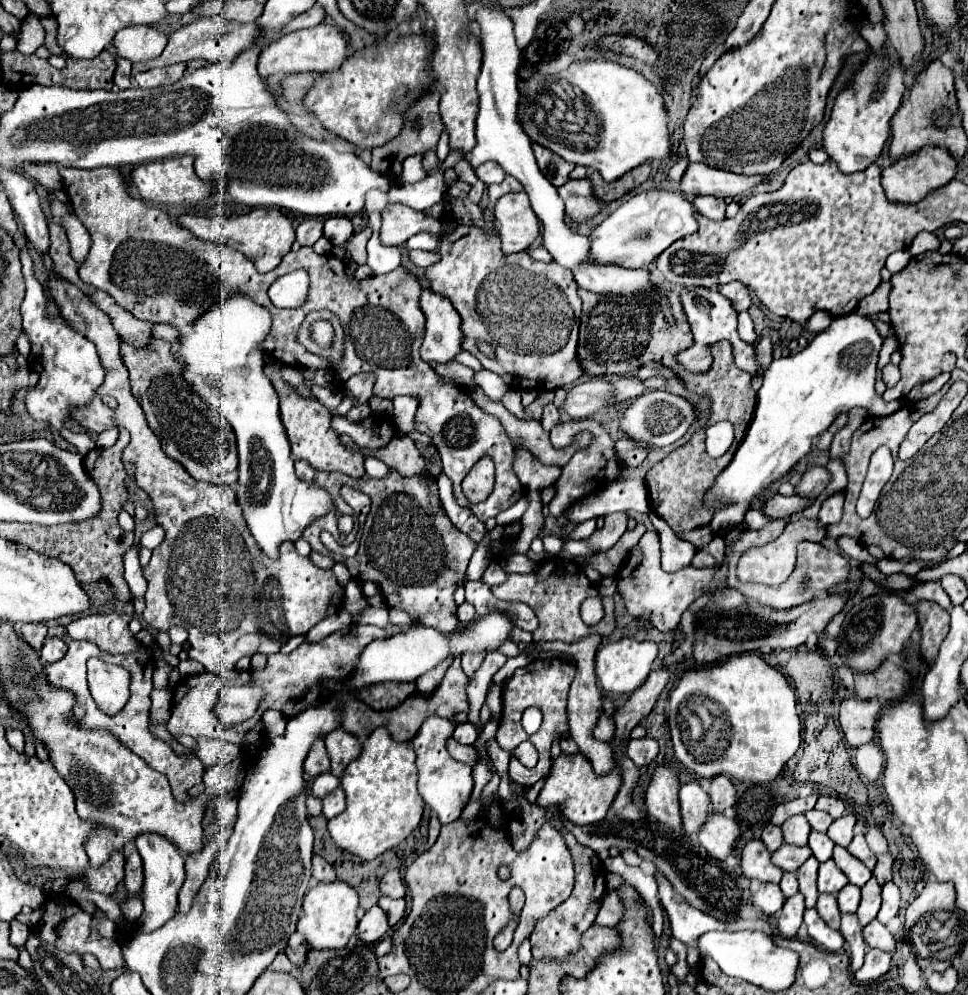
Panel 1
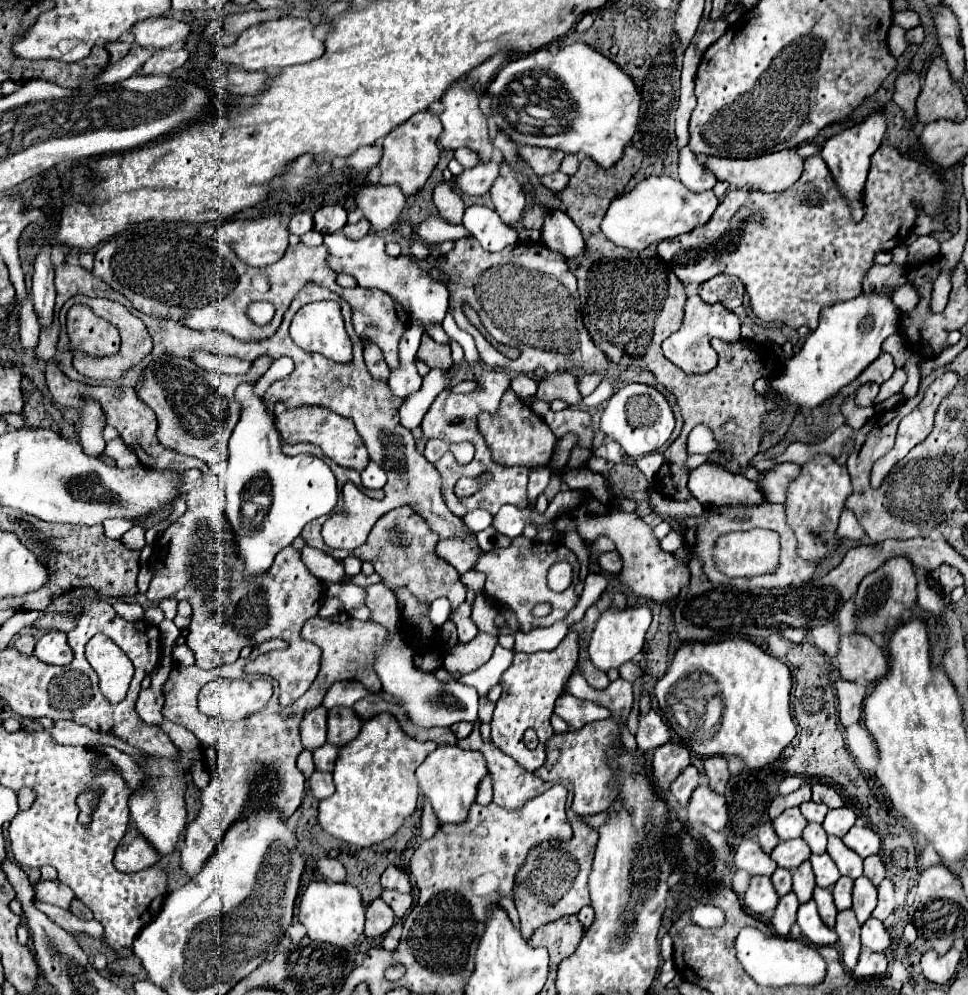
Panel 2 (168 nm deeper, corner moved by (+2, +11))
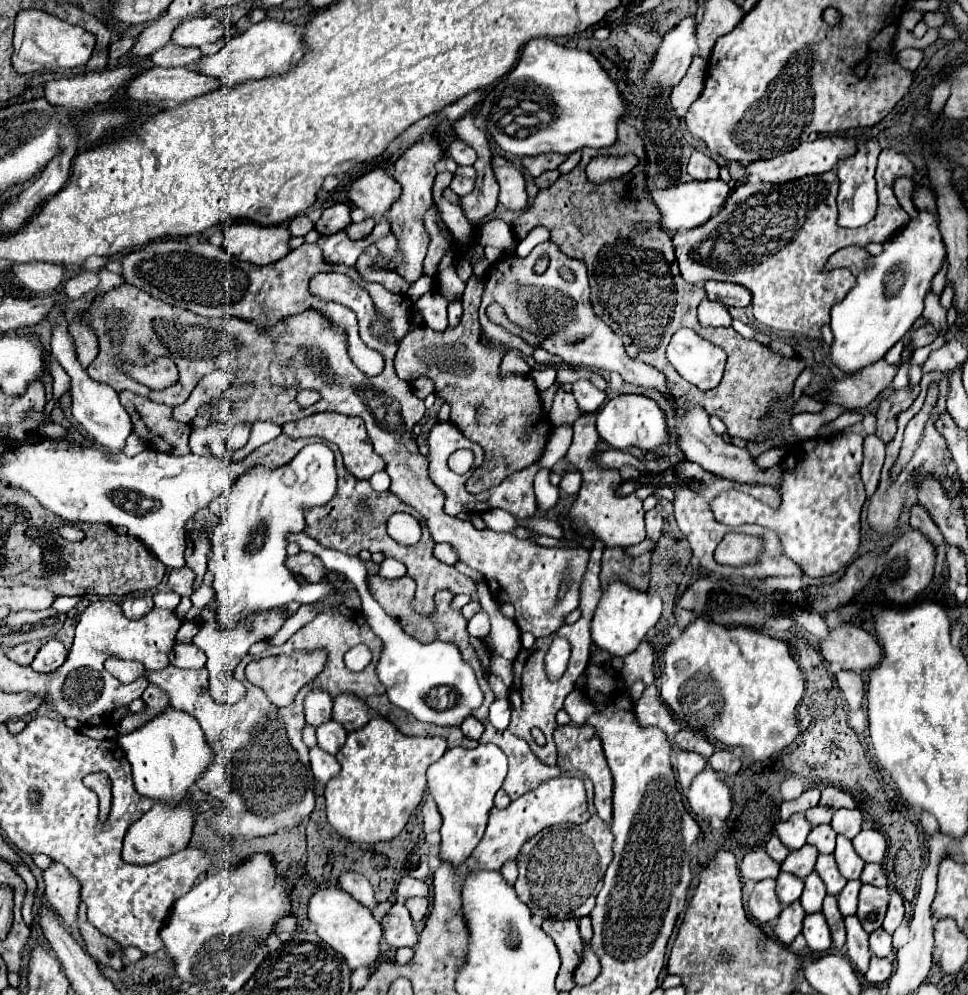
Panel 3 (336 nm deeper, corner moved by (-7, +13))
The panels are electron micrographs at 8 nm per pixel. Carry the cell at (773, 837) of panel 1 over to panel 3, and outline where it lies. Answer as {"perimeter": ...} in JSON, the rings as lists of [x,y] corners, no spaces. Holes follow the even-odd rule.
{"perimeter":[[[772,835],[770,841],[766,843],[766,851],[768,851],[768,855],[770,855],[774,861],[782,863],[782,861],[786,859],[786,855],[788,855],[790,849],[786,849],[786,845],[782,845],[782,841],[778,841],[778,835]]]}

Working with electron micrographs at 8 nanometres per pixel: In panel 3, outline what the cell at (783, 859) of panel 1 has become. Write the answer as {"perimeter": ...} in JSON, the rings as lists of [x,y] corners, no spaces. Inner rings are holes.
{"perimeter":[[[804,845],[800,851],[790,851],[786,861],[782,861],[782,871],[794,873],[798,877],[806,877],[810,875],[810,871],[814,871],[816,865],[816,857],[818,857],[818,849],[814,849],[812,845]]]}

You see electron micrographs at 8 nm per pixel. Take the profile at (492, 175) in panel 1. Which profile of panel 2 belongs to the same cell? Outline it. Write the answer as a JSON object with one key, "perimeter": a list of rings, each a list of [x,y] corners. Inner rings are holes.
{"perimeter":[[[461,147],[461,149],[455,151],[455,159],[457,159],[463,167],[475,167],[475,165],[479,165],[477,153],[473,153],[471,149],[465,149],[465,147]]]}

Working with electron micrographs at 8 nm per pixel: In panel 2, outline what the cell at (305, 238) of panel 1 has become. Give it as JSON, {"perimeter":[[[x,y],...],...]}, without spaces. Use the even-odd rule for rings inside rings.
{"perimeter":[[[299,213],[289,223],[289,231],[299,235],[299,237],[305,235],[307,231],[311,231],[311,229],[313,229],[313,215],[311,213]]]}

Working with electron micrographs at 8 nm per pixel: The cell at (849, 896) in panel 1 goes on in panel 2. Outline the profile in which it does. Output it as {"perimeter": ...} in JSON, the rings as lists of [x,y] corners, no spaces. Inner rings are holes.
{"perimeter":[[[841,877],[833,885],[833,899],[835,899],[837,911],[851,907],[851,891],[853,891],[853,879],[849,879],[849,877]]]}

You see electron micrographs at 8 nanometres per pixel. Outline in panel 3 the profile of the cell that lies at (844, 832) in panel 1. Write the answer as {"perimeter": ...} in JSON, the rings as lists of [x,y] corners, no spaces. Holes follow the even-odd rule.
{"perimeter":[[[838,809],[832,817],[832,823],[836,833],[846,835],[848,839],[854,839],[862,825],[862,813],[858,809]]]}

